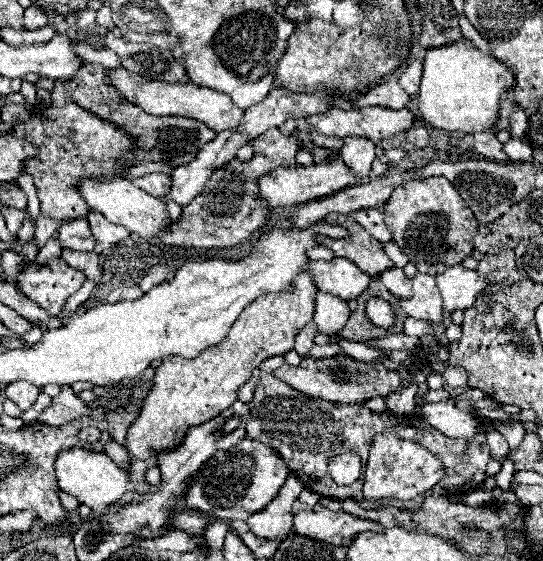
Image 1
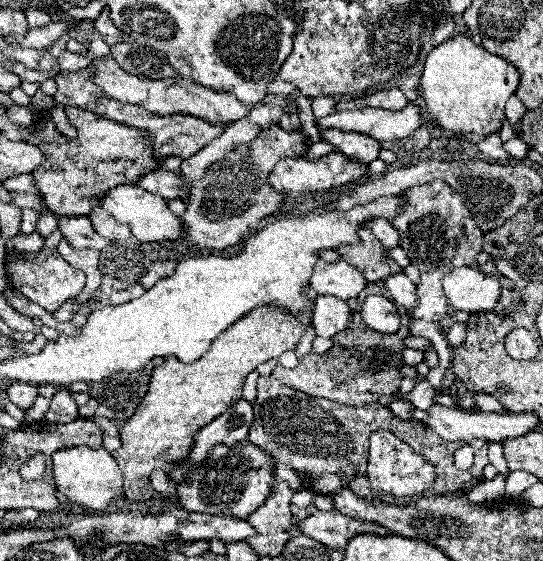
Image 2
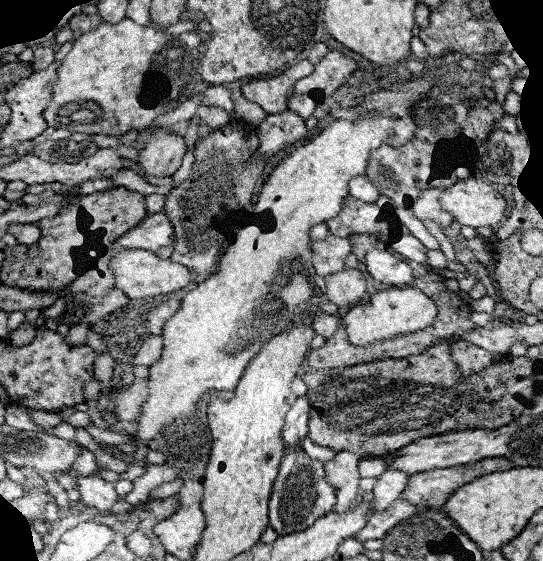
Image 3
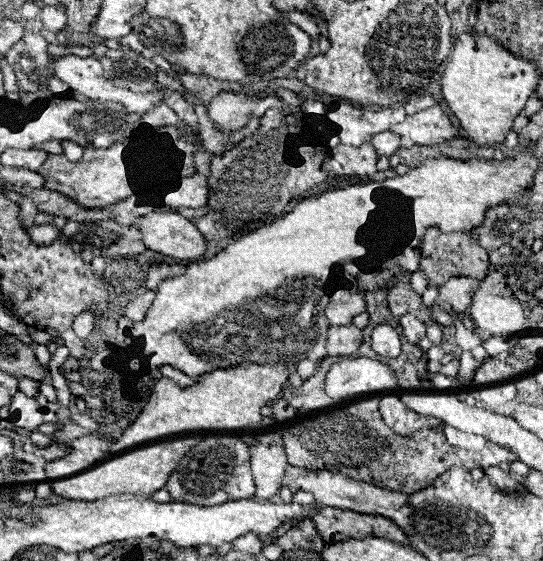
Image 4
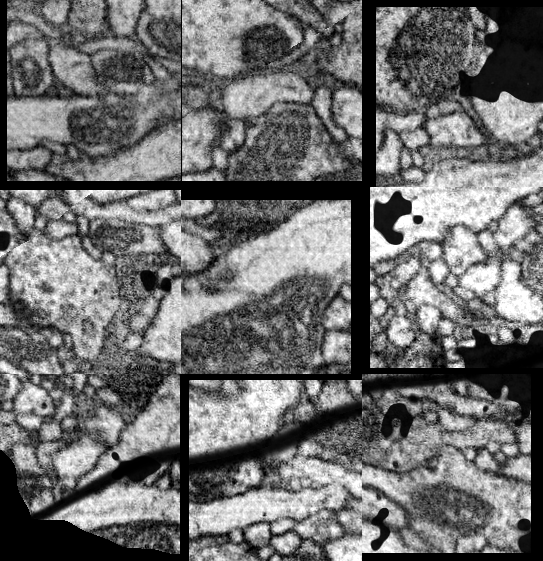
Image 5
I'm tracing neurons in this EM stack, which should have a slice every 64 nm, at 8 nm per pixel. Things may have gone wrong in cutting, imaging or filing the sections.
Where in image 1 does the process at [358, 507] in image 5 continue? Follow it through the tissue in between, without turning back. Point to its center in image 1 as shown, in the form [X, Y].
[337, 529]

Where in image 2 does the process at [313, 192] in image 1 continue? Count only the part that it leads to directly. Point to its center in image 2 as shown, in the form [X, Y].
[294, 177]

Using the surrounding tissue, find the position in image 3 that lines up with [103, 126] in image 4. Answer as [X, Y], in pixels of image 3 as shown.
[54, 205]

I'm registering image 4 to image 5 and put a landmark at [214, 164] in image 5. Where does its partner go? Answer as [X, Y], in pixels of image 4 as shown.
[205, 174]

